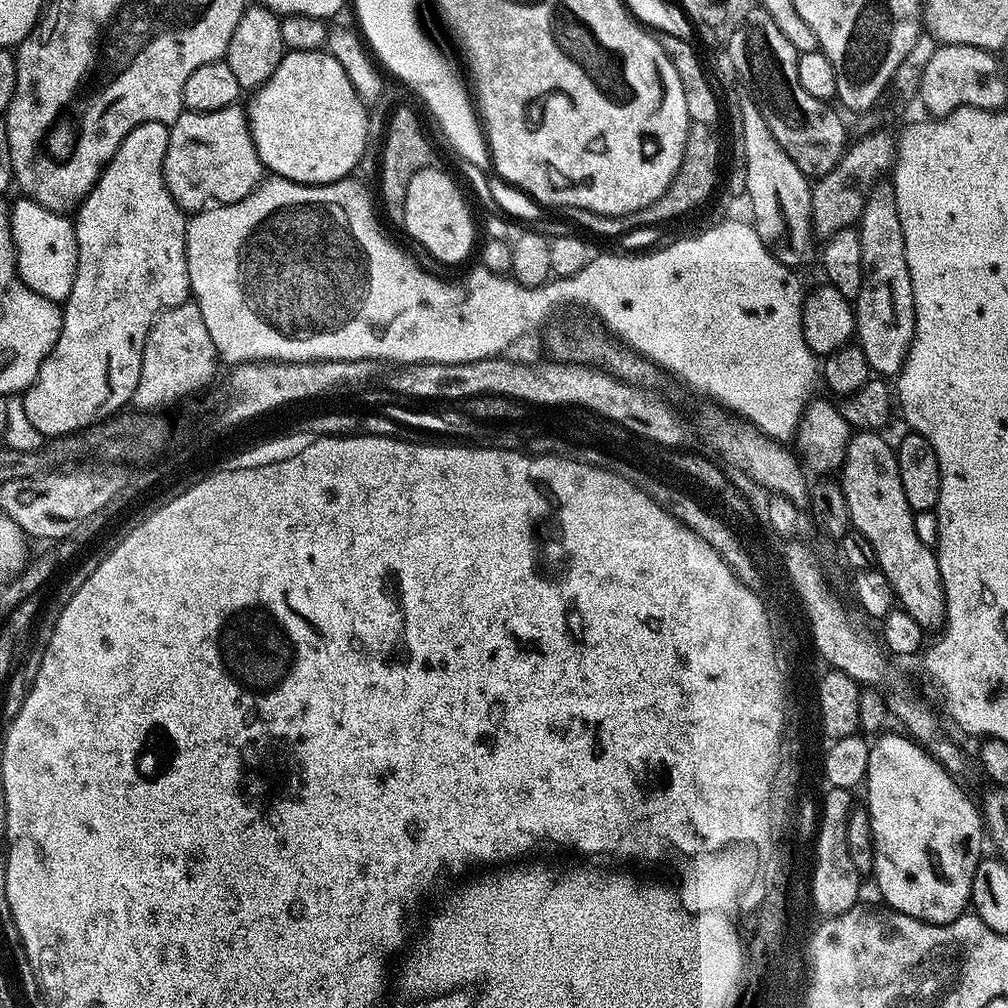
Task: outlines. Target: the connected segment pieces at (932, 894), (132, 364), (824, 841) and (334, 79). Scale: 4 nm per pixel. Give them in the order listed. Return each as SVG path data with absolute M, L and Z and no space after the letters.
M881 735L877 744L870 747L870 762L868 763L868 774L866 777L866 789L868 788L868 801L866 807L870 814L870 826L872 827L872 848L878 853L874 865L874 877L876 876L876 888L880 891L880 896L885 905L893 912L901 912L907 916L913 916L923 920L926 924L949 924L965 915L972 898L972 883L974 882L974 870L980 865L984 844L986 848L986 825L982 819L981 809L960 789L957 777L953 773L947 772L943 766L934 759L926 749L920 747L915 740L907 735L884 736Z
M142 122L142 126L134 126L130 134L118 146L114 158L104 168L104 173L98 178L98 182L90 190L90 194L81 202L74 216L76 225L76 241L78 242L78 270L74 274L74 290L70 290L67 300L63 301L62 334L58 334L58 342L54 350L42 362L38 370L38 378L32 383L22 399L26 406L26 414L30 422L46 438L68 438L73 434L83 433L93 426L115 417L123 404L132 404L132 395L138 386L138 378L142 374L142 354L146 346L148 329L161 312L169 308L177 308L180 304L189 303L192 287L190 286L190 274L188 273L188 259L186 258L186 234L188 233L188 220L183 208L180 208L170 194L170 190L164 181L164 155L168 145L169 125L162 122Z
M847 788L827 789L828 793L822 799L824 806L824 830L820 837L820 865L816 874L816 900L819 905L816 912L821 917L837 916L846 910L857 907L860 896L860 880L862 874L850 862L850 850L846 846L846 826L854 807L853 793Z
M327 50L319 52L290 52L285 51L284 57L278 62L274 74L265 84L260 85L251 93L252 101L246 104L248 114L248 129L252 132L252 141L260 155L260 161L269 173L275 174L281 180L292 180L296 184L332 184L335 180L343 180L355 173L360 164L363 151L366 150L367 122L369 109L360 101L354 86L350 86L350 78L346 78L346 70L338 66L338 62Z

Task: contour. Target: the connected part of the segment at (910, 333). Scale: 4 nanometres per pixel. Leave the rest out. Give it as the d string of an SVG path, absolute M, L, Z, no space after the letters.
M877 182L864 199L864 209L858 221L862 242L862 286L854 301L856 313L855 339L862 354L866 354L869 369L877 377L895 378L914 338L914 290L910 270L906 266L906 246L902 238L902 222L898 218L896 189L888 182Z

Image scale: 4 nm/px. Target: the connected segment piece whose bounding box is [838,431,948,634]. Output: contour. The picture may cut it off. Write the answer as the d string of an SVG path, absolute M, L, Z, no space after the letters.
M857 431L855 435L848 441L848 449L844 455L844 463L838 472L838 483L840 488L846 494L846 506L848 507L848 519L851 527L855 531L866 534L866 538L870 538L870 546L874 546L874 554L876 555L876 567L880 569L882 574L886 574L886 578L890 578L890 586L894 590L899 607L904 609L906 614L910 614L910 618L914 618L914 622L918 622L918 626L924 628L925 633L939 633L944 625L948 622L948 599L944 593L942 586L942 574L938 570L938 562L936 561L936 553L926 542L922 542L922 538L918 538L918 534L914 534L914 513L910 502L906 502L906 494L902 491L902 477L898 475L898 462L896 461L896 449L890 443L887 444L883 440L880 432L861 432Z

